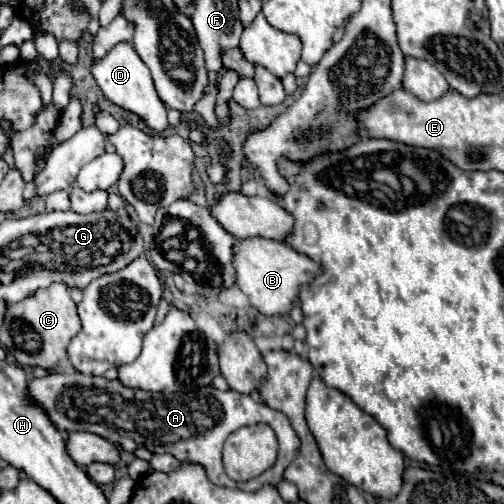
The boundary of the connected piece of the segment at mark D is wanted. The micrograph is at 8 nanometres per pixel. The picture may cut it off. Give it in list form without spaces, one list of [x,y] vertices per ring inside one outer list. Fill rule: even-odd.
[[[118,42],[104,58],[92,60],[92,76],[94,76],[96,84],[100,86],[100,90],[104,92],[104,96],[110,102],[114,102],[116,106],[120,106],[124,110],[130,110],[130,112],[138,114],[140,118],[144,118],[144,122],[154,132],[164,132],[166,130],[166,126],[168,126],[166,106],[154,90],[154,82],[152,82],[148,66],[140,60],[140,56],[136,54],[136,50],[130,42]]]

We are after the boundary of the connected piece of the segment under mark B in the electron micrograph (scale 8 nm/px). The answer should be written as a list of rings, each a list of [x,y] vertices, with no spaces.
[[[258,236],[236,240],[232,264],[236,270],[236,286],[250,298],[250,304],[266,316],[288,314],[298,298],[296,292],[300,292],[300,284],[308,284],[308,280],[320,272],[320,264],[308,260],[308,256],[300,256],[300,252],[292,252],[288,244]]]

